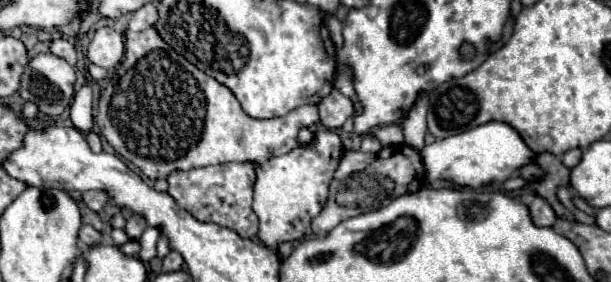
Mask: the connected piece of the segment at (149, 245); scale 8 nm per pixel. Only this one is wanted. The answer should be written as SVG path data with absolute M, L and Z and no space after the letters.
M148 227L142 237L140 237L140 259L142 261L150 261L152 257L156 257L156 241L160 237L158 229Z

